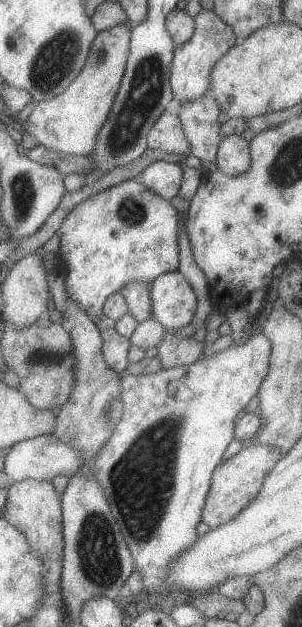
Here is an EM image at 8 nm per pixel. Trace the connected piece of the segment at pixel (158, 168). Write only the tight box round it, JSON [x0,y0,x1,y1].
[138,161,184,201]

